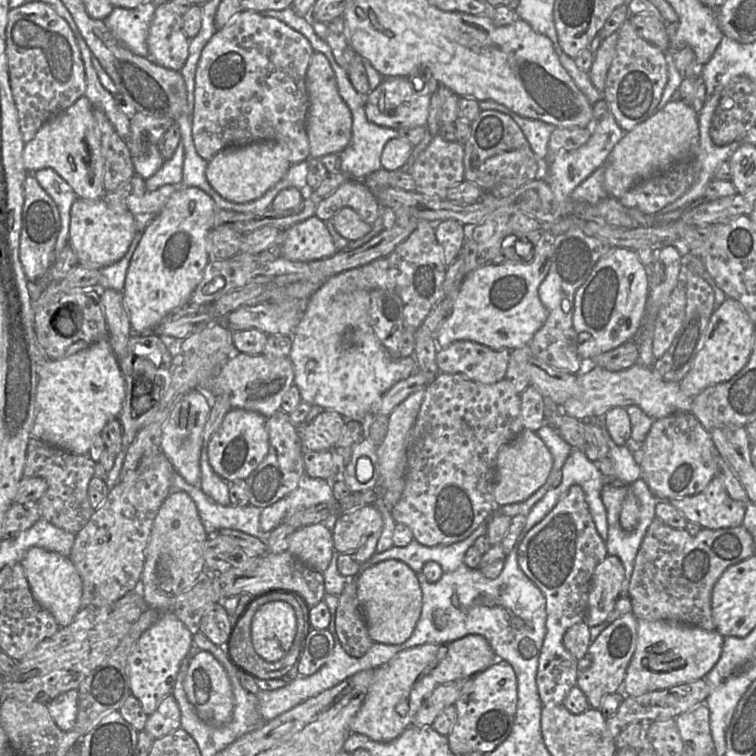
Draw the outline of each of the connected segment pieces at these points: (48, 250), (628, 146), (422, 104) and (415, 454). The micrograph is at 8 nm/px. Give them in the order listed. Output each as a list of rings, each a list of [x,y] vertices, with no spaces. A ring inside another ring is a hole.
[[[28,173],[24,181],[23,195],[19,257],[28,281],[36,281],[48,271],[57,256],[61,218],[57,205],[32,174]]]
[[[681,99],[670,100],[647,120],[638,124],[631,131],[625,132],[625,135],[611,151],[604,164],[604,187],[608,196],[618,200],[639,181],[653,176],[661,169],[664,169],[665,165],[671,165],[673,162],[690,158],[699,147],[699,139],[698,117],[692,106]]]
[[[388,77],[365,96],[366,116],[388,128],[426,127],[431,96],[416,92],[406,77]]]
[[[440,372],[426,386],[419,413],[408,437],[405,486],[400,500],[390,509],[391,515],[396,523],[402,523],[408,526],[417,542],[425,546],[440,546],[462,541],[468,538],[500,508],[494,499],[497,454],[503,445],[513,440],[525,428],[522,422],[520,405],[520,395],[516,393],[512,384],[506,378],[493,384],[482,384],[470,380],[464,374]]]

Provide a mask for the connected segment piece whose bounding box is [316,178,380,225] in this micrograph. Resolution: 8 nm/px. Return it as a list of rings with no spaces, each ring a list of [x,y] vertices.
[[[349,178],[333,194],[322,198],[316,216],[327,221],[343,207],[354,209],[370,225],[380,216],[379,201],[361,180]]]

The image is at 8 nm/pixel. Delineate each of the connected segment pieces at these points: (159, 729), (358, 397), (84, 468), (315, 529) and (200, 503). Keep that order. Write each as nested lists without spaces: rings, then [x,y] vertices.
[[[169,695],[161,701],[152,714],[148,715],[144,732],[156,739],[178,728],[181,728],[180,709],[175,698]]]
[[[379,258],[330,277],[309,298],[300,322],[291,335],[292,347],[288,355],[294,366],[294,385],[299,389],[302,401],[334,410],[346,419],[360,422],[394,384],[417,369],[414,356],[391,357],[370,324],[370,291],[394,288],[395,278],[389,269],[388,259]]]
[[[31,437],[26,451],[25,477],[40,477],[47,482],[47,490],[39,499],[41,517],[54,526],[76,535],[91,519],[94,509],[88,499],[88,485],[95,476],[97,462],[88,455],[70,453],[35,437]]]
[[[330,522],[296,529],[290,537],[288,551],[302,562],[323,573],[328,568],[334,553]]]
[[[176,470],[172,490],[185,491],[191,496],[208,534],[218,533],[221,529],[235,529],[258,537],[268,546],[269,533],[262,530],[260,526],[263,508],[251,504],[245,506],[219,504],[206,495],[200,487],[187,482]]]

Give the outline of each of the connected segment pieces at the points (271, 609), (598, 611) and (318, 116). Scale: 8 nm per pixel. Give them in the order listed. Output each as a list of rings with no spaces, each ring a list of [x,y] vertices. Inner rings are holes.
[[[276,598],[265,602],[250,621],[248,642],[267,662],[276,662],[291,649],[297,631],[295,609]]]
[[[607,555],[595,568],[588,597],[586,621],[590,627],[606,621],[621,594],[625,569],[621,560]]]
[[[314,51],[306,73],[306,88],[309,97],[307,134],[310,157],[316,159],[331,153],[340,153],[351,142],[352,114],[339,94],[335,73],[329,60],[321,52]]]

